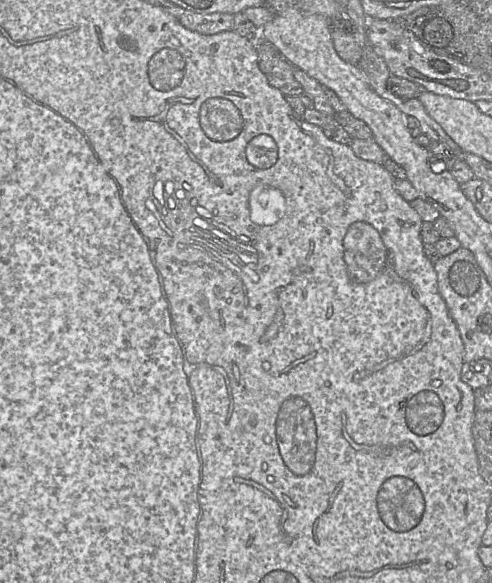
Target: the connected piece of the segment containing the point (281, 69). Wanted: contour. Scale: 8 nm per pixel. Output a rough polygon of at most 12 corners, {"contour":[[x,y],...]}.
{"contour":[[255,42],[258,65],[285,96],[304,90],[294,66],[270,42]]}

